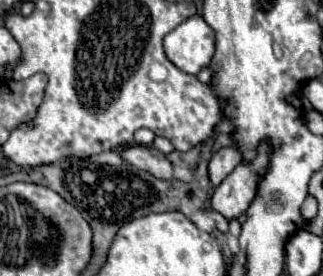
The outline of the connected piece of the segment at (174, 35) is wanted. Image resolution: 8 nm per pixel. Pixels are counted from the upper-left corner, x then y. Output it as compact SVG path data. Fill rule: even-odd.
M190 16L164 38L168 60L186 74L198 74L214 56L214 30L202 16Z

